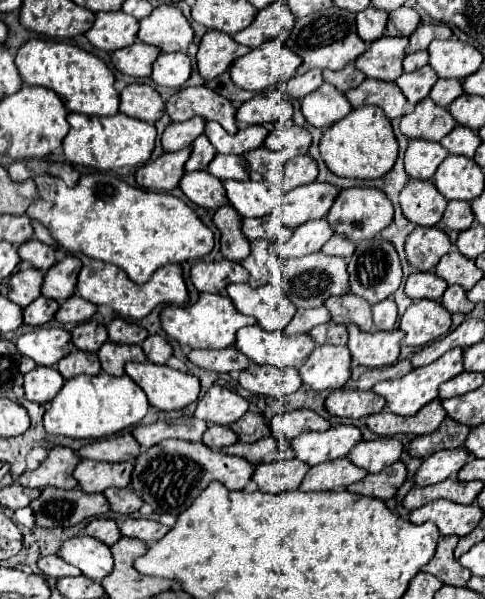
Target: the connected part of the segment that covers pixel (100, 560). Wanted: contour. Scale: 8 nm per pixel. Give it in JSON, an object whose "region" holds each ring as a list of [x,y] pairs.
{"region":[[[88,535],[68,539],[58,555],[70,565],[76,565],[86,577],[94,581],[102,581],[114,569],[114,557],[110,547]]]}

